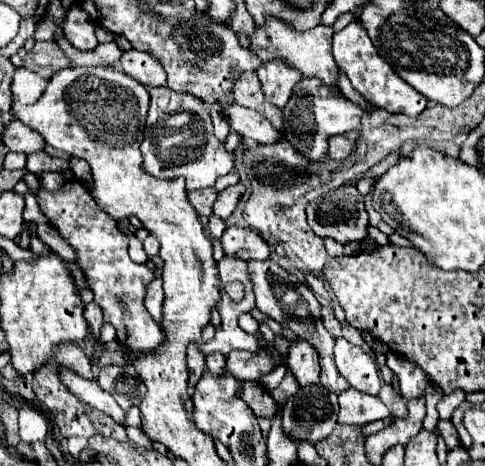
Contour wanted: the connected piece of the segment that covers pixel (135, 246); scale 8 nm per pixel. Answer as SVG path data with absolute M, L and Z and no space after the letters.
M134 235L129 238L129 255L136 263L145 263L148 261L148 256L143 248L143 244Z

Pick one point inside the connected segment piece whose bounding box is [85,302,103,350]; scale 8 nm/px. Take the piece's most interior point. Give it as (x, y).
(92, 312)

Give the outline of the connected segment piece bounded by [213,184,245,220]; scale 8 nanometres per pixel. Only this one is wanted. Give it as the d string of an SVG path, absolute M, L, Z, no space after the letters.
M235 184L235 186L229 186L223 192L219 192L219 196L217 196L215 204L213 204L213 214L219 216L219 218L223 218L223 220L227 220L231 216L231 212L235 210L237 200L243 194L243 190L245 188L241 184Z

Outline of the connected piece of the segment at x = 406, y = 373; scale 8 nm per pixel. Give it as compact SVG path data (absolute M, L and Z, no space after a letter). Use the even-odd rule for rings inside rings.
M395 352L387 354L387 366L399 376L401 384L401 396L407 400L415 400L417 396L425 394L425 388L429 384L429 378L417 364L409 364L403 356L397 356Z

